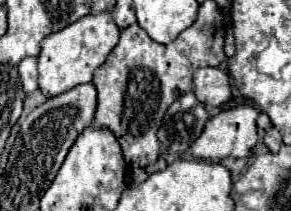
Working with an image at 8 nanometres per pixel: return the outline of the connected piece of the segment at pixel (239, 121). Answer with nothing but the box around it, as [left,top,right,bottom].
[190,104,258,162]

